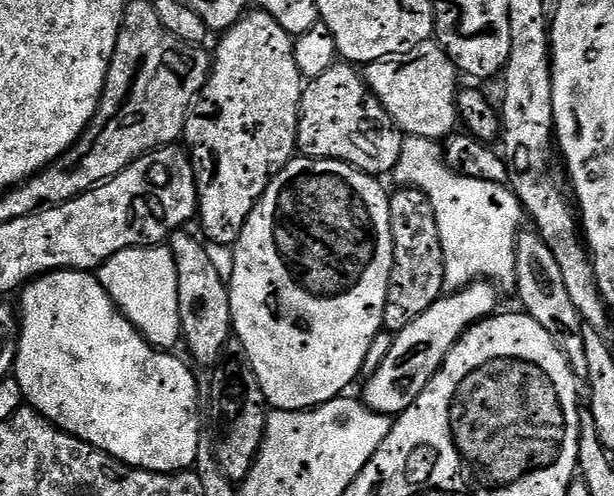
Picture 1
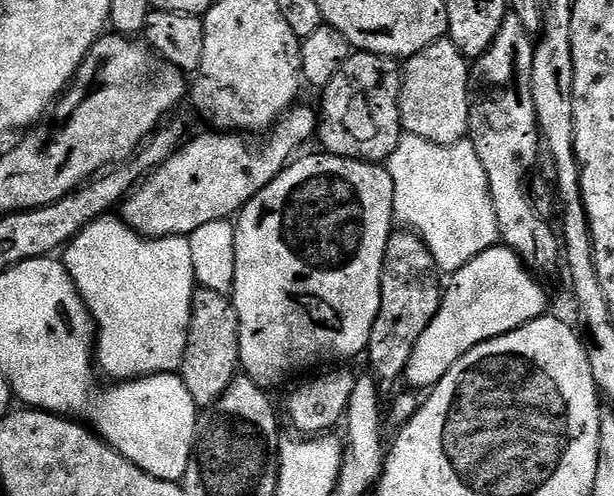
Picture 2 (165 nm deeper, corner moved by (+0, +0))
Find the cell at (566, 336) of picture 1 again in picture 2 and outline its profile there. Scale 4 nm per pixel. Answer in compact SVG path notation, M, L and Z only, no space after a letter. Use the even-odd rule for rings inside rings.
M511 14L505 16L498 34L492 39L492 45L481 56L475 57L468 74L468 135L474 150L478 150L478 158L482 158L484 177L488 179L490 202L494 206L494 218L498 218L500 227L499 243L503 247L514 250L528 271L548 276L562 264L562 241L555 227L551 228L542 217L536 213L528 192L524 189L524 179L528 171L536 164L536 155L542 152L542 137L540 127L536 124L534 110L534 94L530 94L530 74L534 70L533 33L518 22L518 18Z

